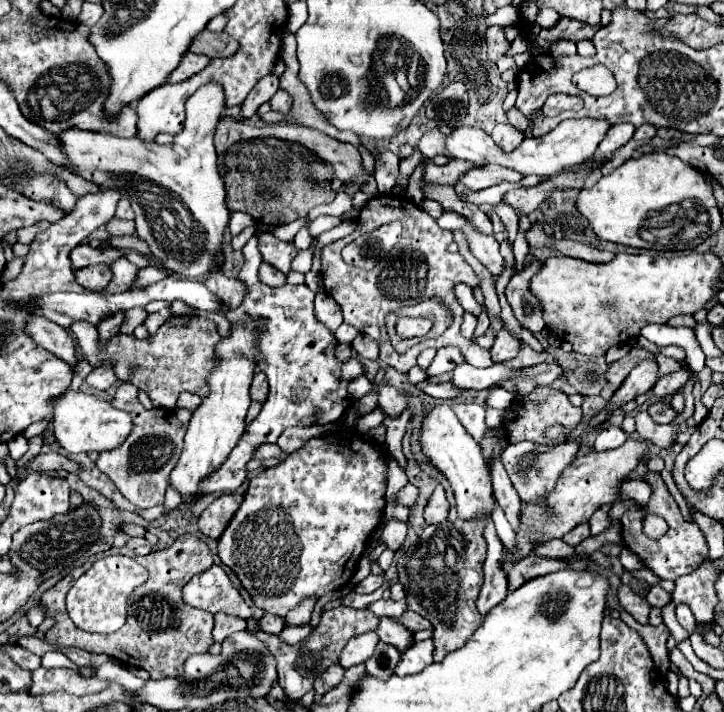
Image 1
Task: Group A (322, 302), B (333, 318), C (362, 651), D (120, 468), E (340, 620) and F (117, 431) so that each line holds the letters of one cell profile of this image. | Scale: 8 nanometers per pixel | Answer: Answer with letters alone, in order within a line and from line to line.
A B
C
D
E
F

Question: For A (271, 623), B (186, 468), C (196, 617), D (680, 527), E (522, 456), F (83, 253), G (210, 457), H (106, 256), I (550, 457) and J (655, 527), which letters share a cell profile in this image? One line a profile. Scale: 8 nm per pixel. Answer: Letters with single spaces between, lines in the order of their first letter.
A
B G
C
D
E I
F H
J

